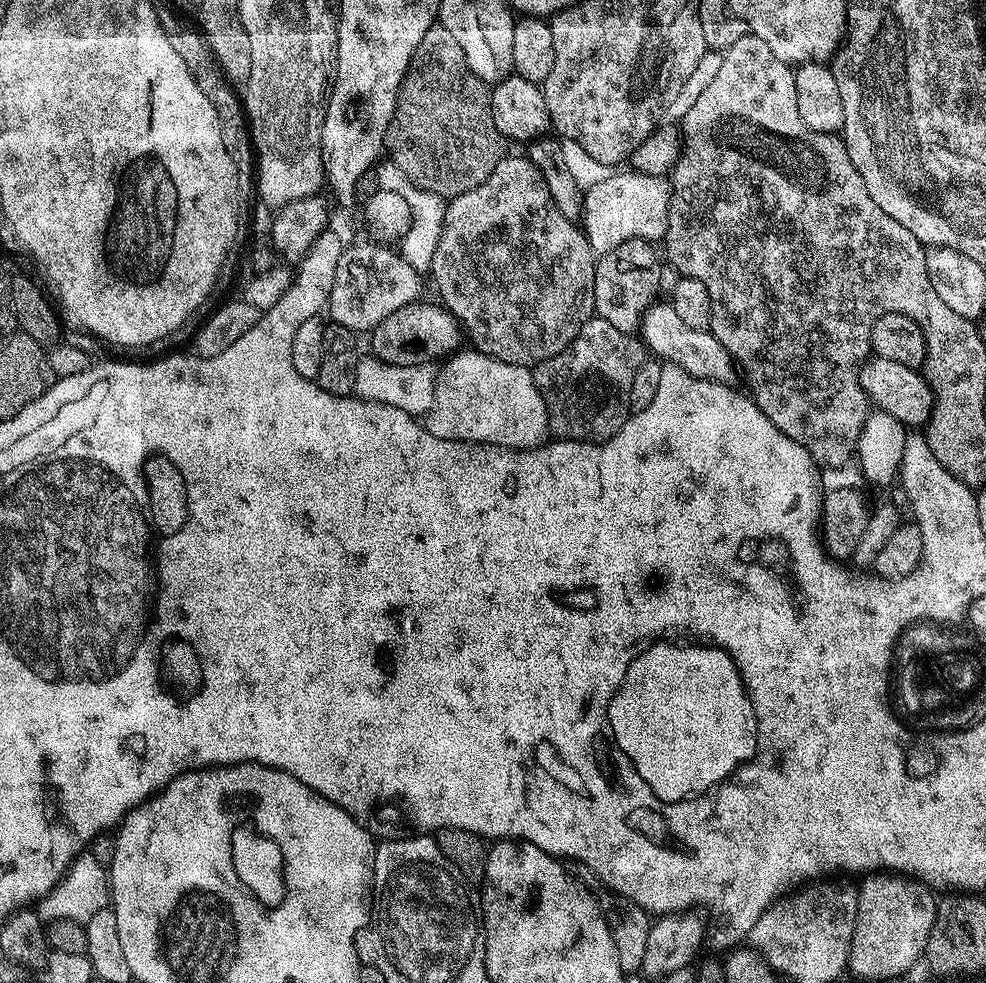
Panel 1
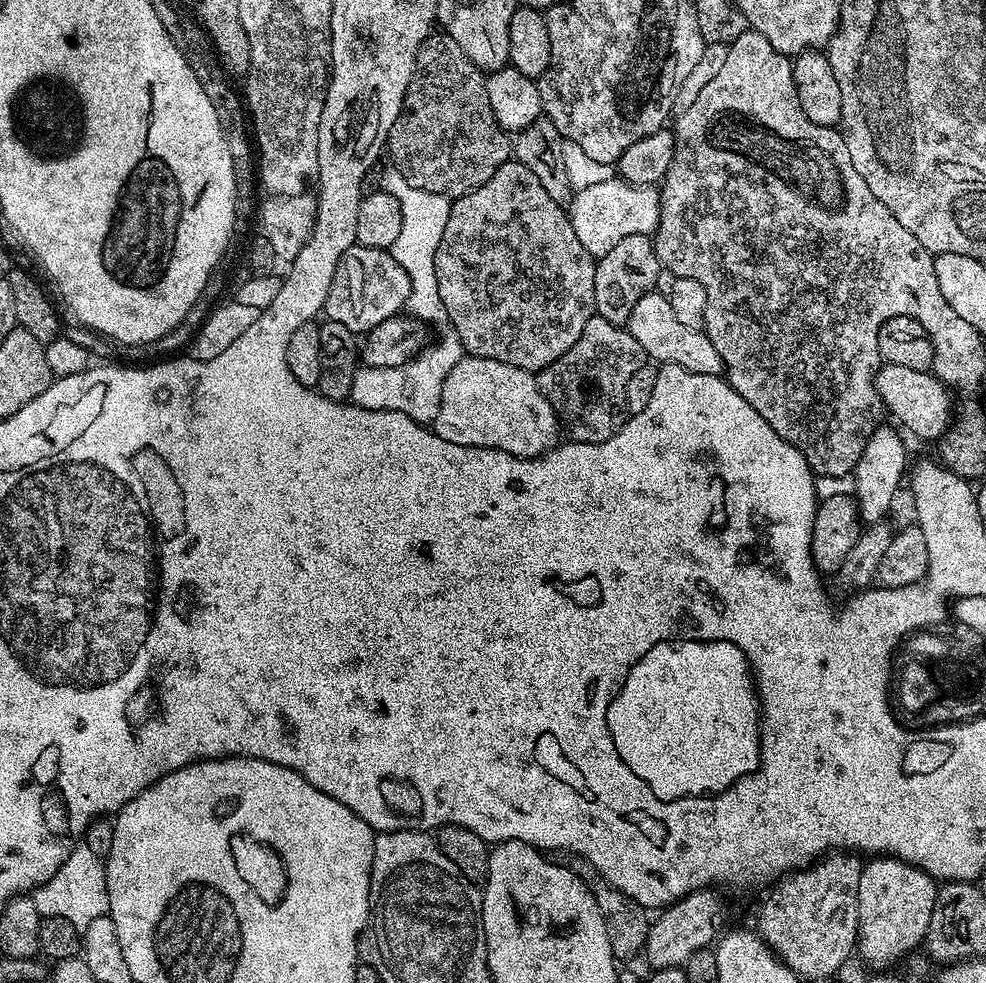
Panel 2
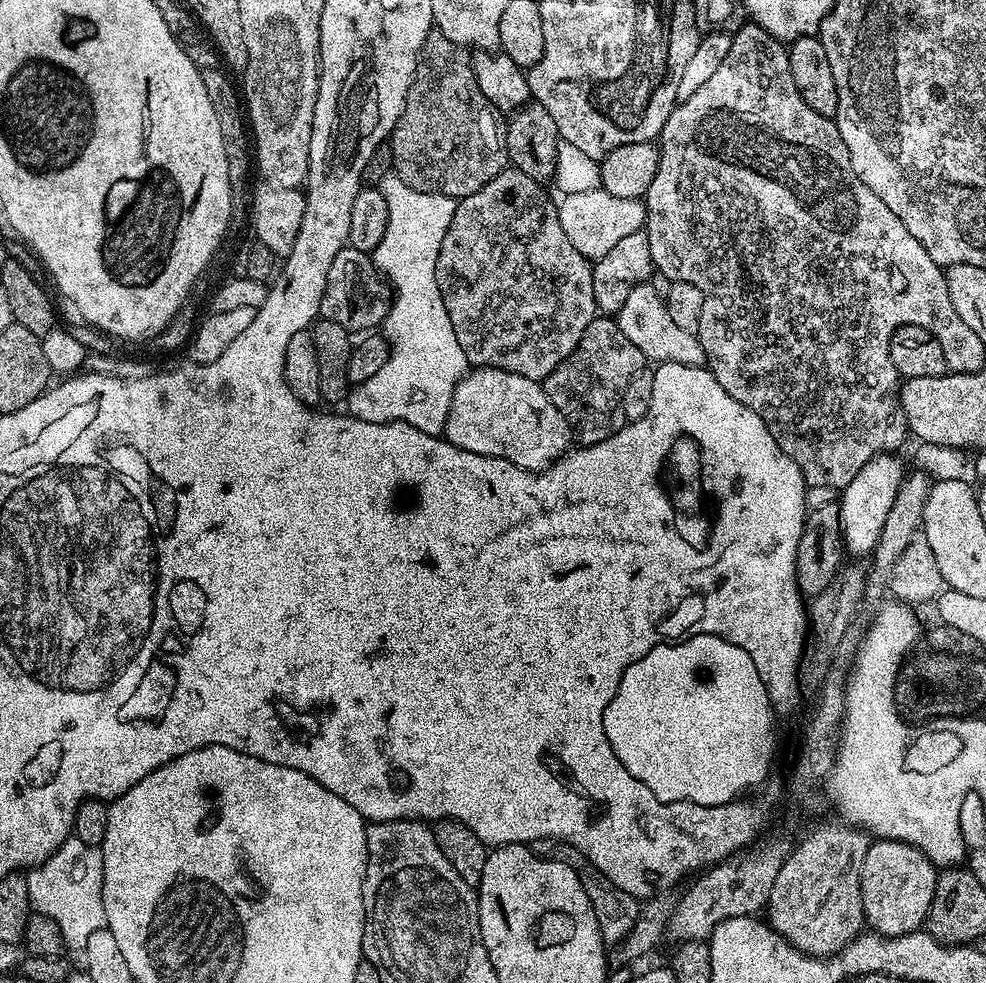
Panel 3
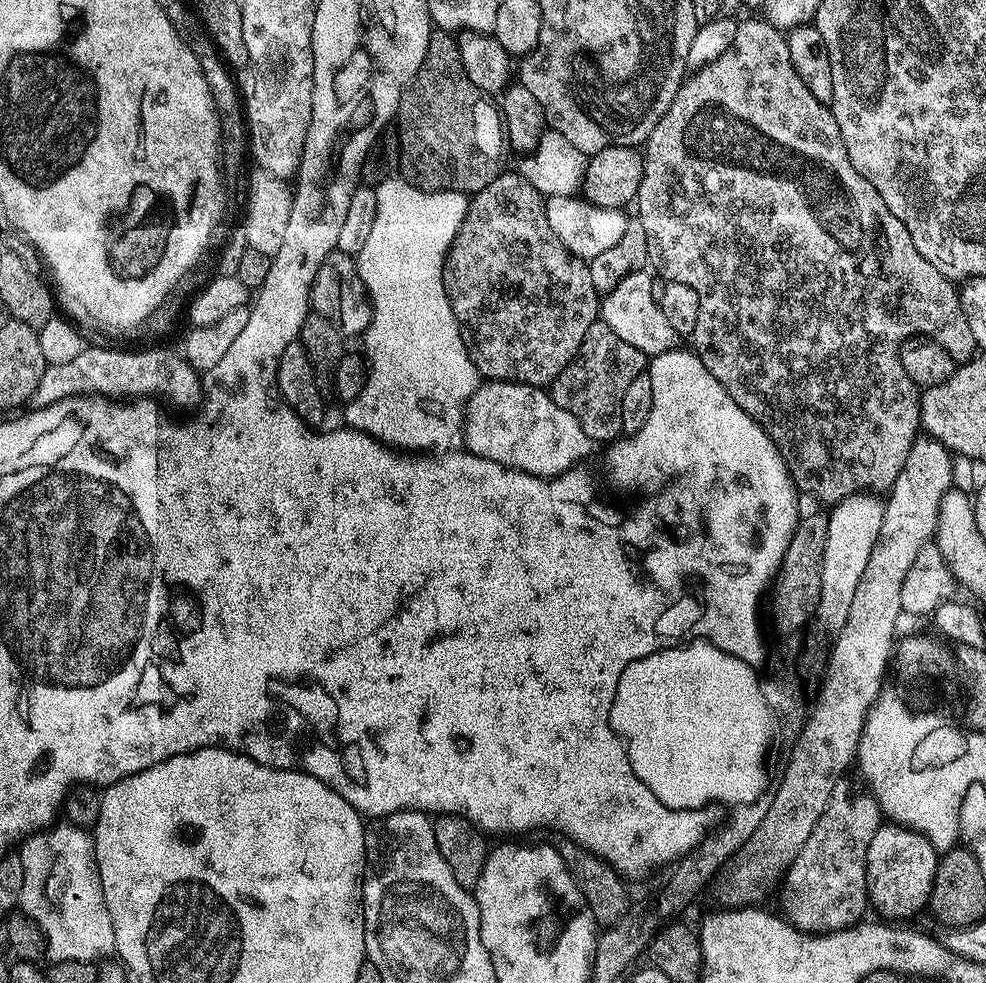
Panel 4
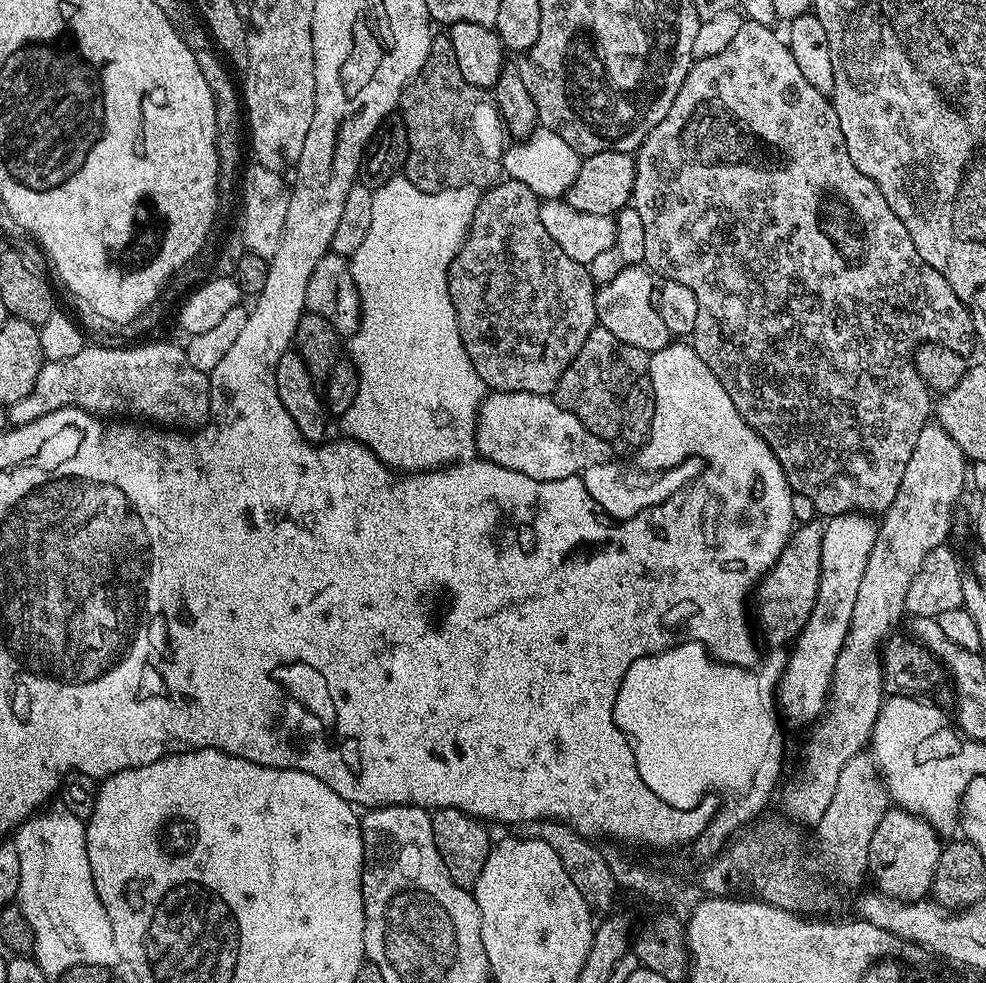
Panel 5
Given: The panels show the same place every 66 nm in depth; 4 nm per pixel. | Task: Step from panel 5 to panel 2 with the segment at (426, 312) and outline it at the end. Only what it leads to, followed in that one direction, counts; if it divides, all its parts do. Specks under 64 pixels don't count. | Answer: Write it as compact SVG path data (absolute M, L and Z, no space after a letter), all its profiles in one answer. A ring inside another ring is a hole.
M391 166L383 169L382 188L396 199L402 214L402 228L398 230L398 238L390 249L392 257L396 259L398 266L402 266L402 270L406 270L412 280L413 289L435 289L434 258L438 242L442 242L442 230L446 230L446 218L450 218L452 200L442 194L418 190L418 186L410 186L410 182L402 178L398 169ZM449 338L433 348L425 347L420 355L407 360L402 366L393 368L361 367L354 374L354 386L351 403L366 410L394 410L417 420L422 426L435 421L438 406L442 400L442 382L446 374L456 365L462 355L462 349L455 339Z

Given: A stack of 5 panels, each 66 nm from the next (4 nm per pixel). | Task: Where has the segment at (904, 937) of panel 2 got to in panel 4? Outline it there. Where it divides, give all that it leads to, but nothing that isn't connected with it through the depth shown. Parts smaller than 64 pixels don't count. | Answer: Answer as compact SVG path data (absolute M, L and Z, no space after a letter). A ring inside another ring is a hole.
M882 826L874 838L870 838L870 846L866 850L869 905L877 908L888 922L908 922L923 908L925 911L932 898L937 859L935 846L921 832L899 826Z

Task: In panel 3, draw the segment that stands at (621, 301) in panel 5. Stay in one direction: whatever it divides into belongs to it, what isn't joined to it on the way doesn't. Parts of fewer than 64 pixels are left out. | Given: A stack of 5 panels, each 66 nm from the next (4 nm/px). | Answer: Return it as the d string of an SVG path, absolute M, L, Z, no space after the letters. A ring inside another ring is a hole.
M651 283L639 284L630 290L626 302L622 302L618 313L618 323L622 334L630 338L630 342L638 350L642 350L645 361L656 360L657 365L666 362L682 362L686 366L701 366L705 363L704 351L700 340L694 332L677 326L670 319L665 297L654 294Z

